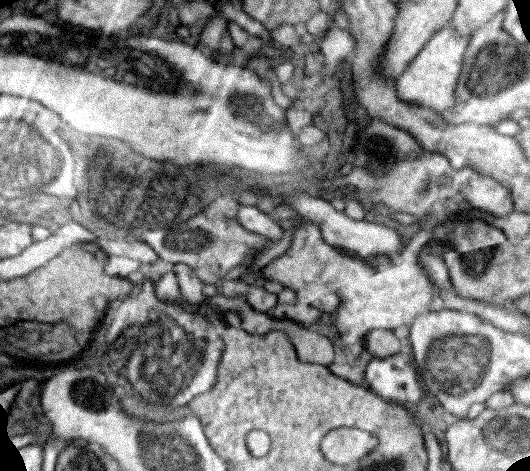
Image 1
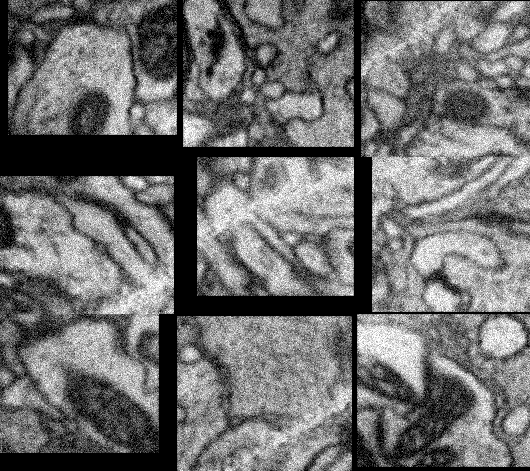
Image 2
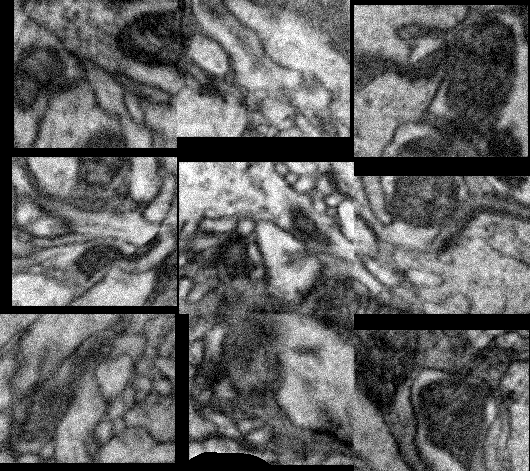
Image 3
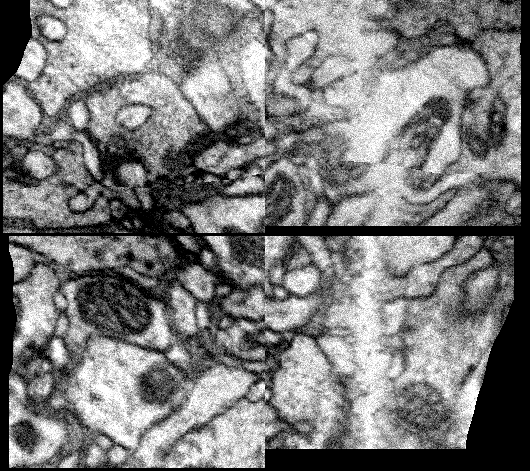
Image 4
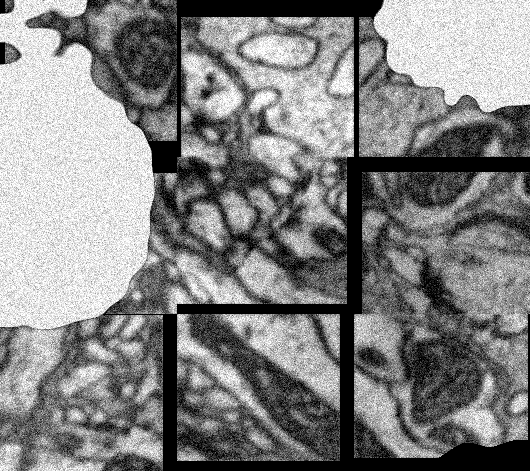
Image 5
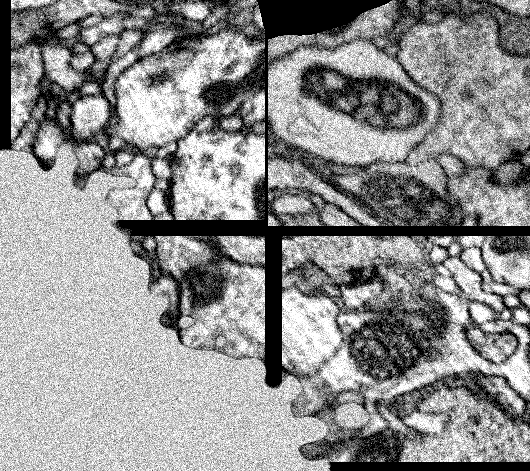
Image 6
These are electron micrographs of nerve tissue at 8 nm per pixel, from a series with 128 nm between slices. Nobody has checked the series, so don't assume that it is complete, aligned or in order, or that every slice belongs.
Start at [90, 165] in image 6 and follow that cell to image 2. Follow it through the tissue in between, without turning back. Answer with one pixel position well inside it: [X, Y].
[83, 87]

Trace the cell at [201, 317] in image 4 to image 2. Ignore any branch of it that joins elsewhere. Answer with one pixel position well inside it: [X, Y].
[134, 182]

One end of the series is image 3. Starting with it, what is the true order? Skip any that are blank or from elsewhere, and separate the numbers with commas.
3, 1, 5, 2, 4, 6

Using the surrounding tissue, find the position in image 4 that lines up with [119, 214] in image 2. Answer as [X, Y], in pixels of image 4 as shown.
[226, 359]

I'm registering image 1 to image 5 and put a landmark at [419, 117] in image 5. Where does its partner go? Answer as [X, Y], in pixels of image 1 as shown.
[213, 392]

